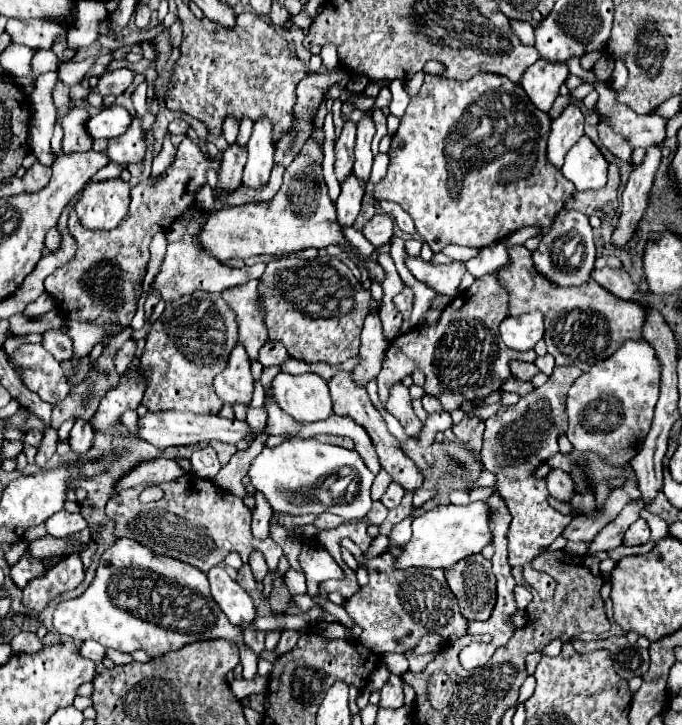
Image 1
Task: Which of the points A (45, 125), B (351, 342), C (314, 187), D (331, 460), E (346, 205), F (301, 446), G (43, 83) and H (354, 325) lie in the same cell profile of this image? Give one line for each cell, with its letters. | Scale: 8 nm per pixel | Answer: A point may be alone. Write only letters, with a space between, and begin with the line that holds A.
A G
B H
C
D F
E

